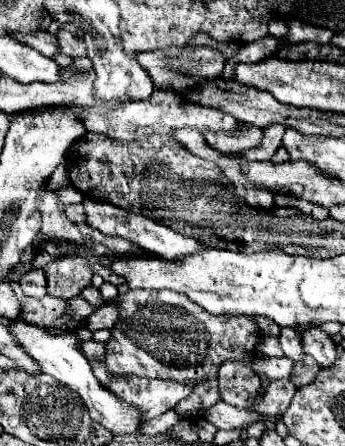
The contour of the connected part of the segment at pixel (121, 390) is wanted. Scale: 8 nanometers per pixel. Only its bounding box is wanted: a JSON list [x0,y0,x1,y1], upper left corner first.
[91,362,193,420]

